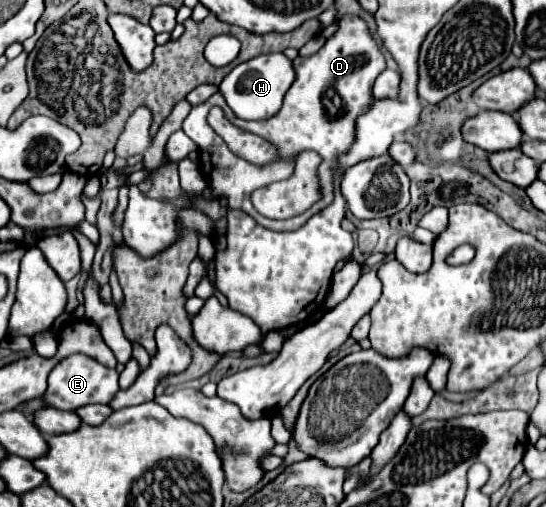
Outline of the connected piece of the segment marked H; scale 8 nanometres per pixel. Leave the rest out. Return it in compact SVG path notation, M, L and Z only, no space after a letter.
M267 53L245 63L239 63L219 85L219 93L223 93L231 111L245 121L265 121L271 119L283 103L283 95L295 81L295 71L291 61L283 53Z

